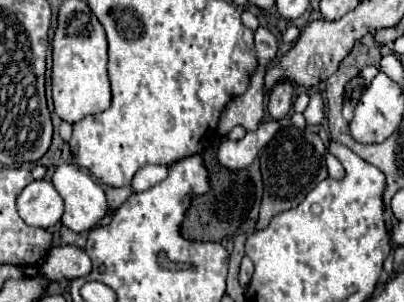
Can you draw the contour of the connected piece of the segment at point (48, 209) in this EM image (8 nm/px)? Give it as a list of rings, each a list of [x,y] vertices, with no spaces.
[[[33,180],[17,196],[17,210],[25,224],[33,228],[51,228],[61,220],[63,200],[47,180]]]

